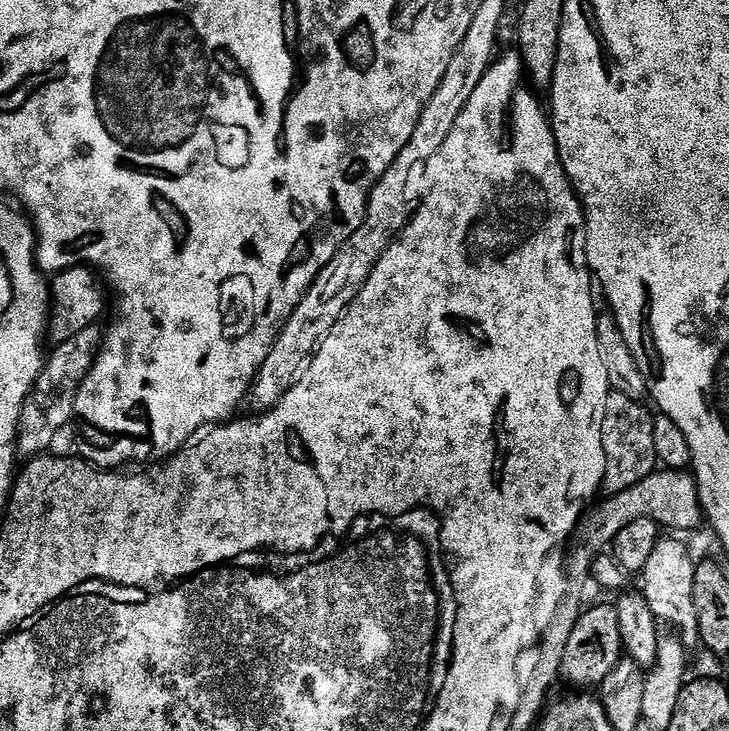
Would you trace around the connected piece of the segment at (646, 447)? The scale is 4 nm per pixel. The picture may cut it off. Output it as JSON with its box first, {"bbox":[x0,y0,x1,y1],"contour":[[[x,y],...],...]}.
{"bbox":[602,391,658,494],"contour":[[[609,391],[604,403],[602,450],[606,458],[603,491],[608,494],[630,490],[644,478],[657,471],[658,461],[654,450],[654,416],[643,408],[635,396],[620,391]]]}

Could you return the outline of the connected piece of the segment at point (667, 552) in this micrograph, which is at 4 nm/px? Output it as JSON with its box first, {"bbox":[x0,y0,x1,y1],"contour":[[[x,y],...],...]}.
{"bbox":[642,538,700,650],"contour":[[[661,538],[656,541],[654,554],[650,554],[650,562],[646,562],[642,573],[644,585],[642,591],[646,602],[650,602],[650,610],[654,610],[657,621],[661,625],[669,624],[677,628],[679,639],[685,649],[692,650],[700,644],[698,630],[698,610],[694,610],[694,574],[697,563],[688,554],[687,543],[683,539],[667,540]]]}

